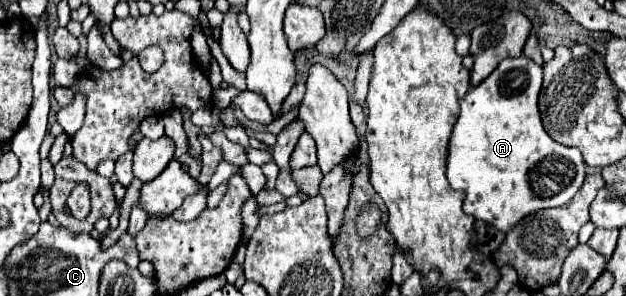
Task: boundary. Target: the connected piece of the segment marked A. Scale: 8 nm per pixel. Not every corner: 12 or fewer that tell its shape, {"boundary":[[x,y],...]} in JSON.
{"boundary":[[504,59],[460,101],[448,183],[512,229],[586,163],[544,131],[542,67]]}

